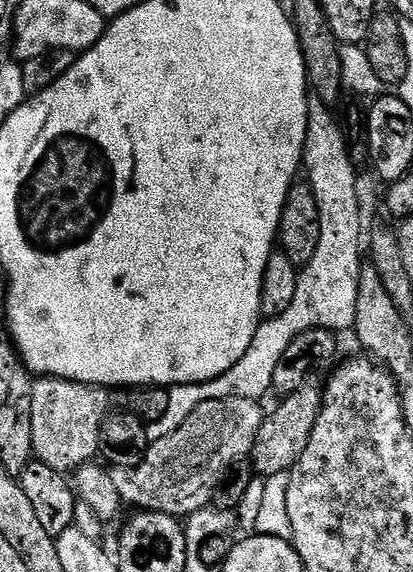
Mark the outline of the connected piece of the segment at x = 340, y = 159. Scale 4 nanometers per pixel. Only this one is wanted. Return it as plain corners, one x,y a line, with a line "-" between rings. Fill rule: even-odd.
315,95
308,99
308,134
304,140
304,159
302,162
303,172
308,172
306,177
307,184
312,186
314,195
318,199
318,211
320,212
320,222
322,223
322,235
318,239
318,251
309,259
308,264
302,269
303,289
294,297
293,303
282,315
278,315
272,320
261,320
255,326
252,334
250,347
230,367
230,371
223,373
221,377
216,377
213,381
201,381
198,385
174,385
170,389
170,407
166,407
166,415
162,419
147,422
149,442
162,439
178,427
198,407
207,401
214,399
226,399
227,397
241,397
251,401
260,401
264,399
267,393
273,392
272,380
274,379
274,367
278,367
278,359
286,355
286,347
302,335
302,331
311,329
331,329
341,331
340,329
351,330
356,324
356,304
358,303
358,283
360,282
360,270
362,260
362,237
360,241
360,197
356,194
356,177
358,171
350,163
348,154
348,145
344,141
344,129
336,126
336,121
332,118
333,110
325,105
322,98

